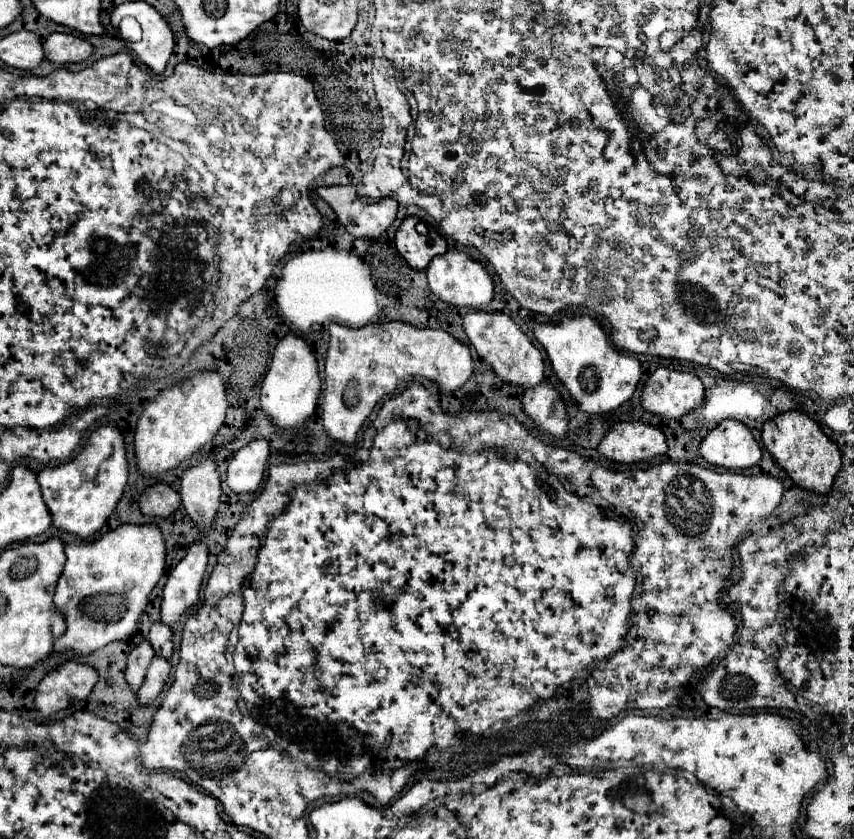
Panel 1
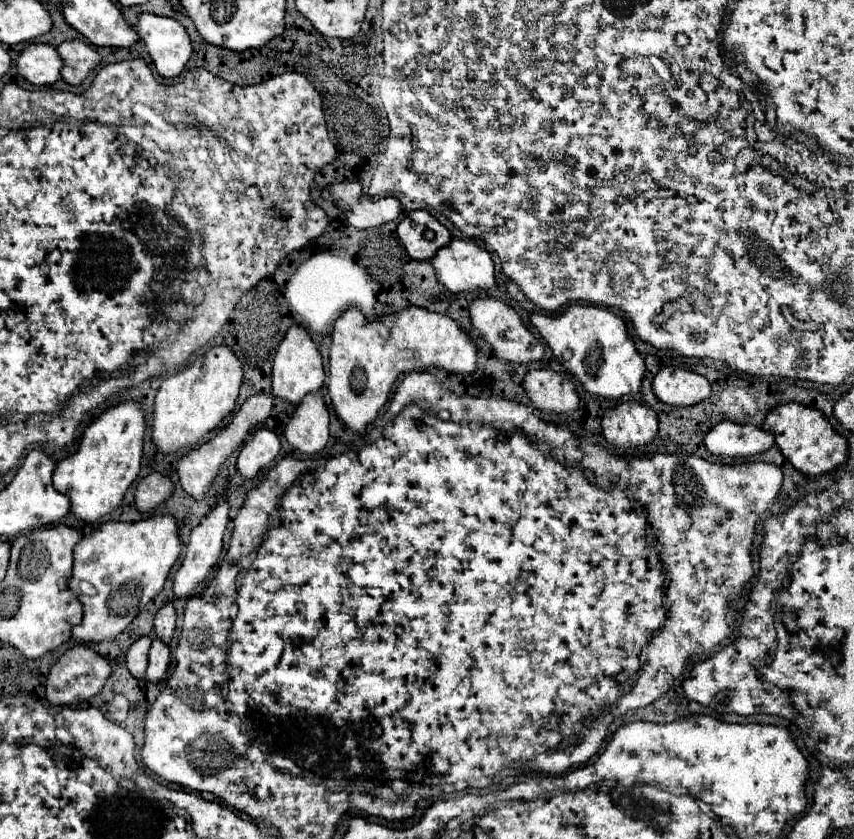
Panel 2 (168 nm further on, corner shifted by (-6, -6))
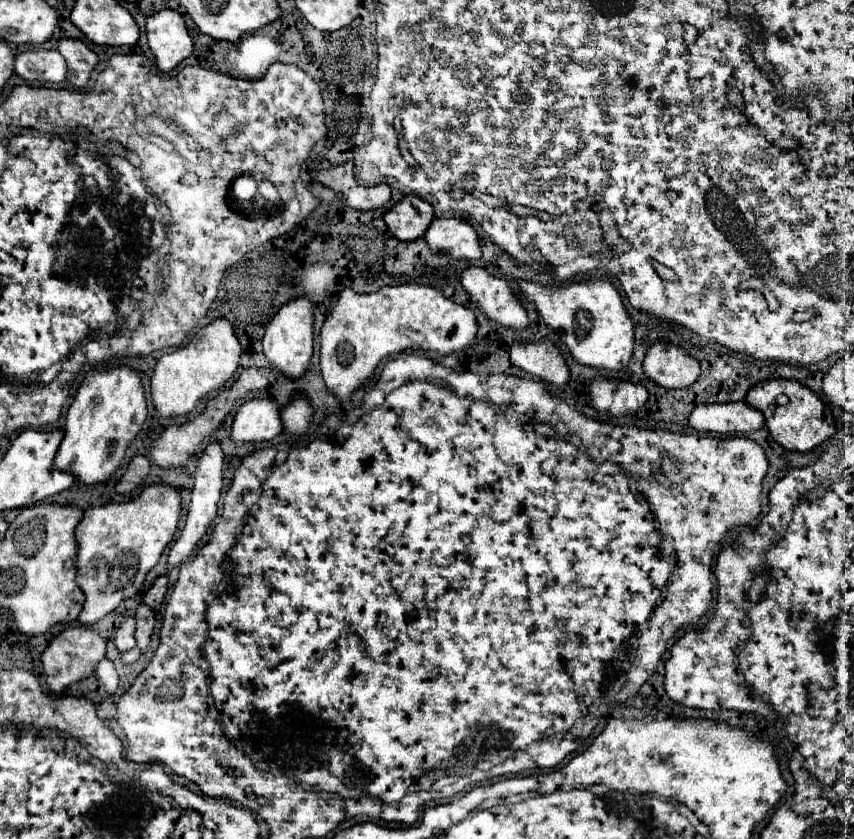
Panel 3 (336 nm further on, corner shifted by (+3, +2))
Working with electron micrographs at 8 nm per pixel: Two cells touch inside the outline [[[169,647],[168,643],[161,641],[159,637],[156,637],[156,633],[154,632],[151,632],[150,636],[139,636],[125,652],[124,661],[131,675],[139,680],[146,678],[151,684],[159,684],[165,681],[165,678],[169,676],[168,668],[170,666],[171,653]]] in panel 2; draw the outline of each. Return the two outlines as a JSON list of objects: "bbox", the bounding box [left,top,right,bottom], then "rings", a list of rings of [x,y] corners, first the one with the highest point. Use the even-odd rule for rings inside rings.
[{"bbox":[145,633,170,684],"rings":[[[150,633],[152,643],[148,654],[148,667],[145,672],[145,678],[151,684],[159,684],[165,681],[169,676],[168,668],[170,666],[170,646],[156,637],[156,633]]]},{"bbox":[124,636,151,679],"rings":[[[139,636],[125,652],[124,661],[135,679],[144,679],[148,667],[148,654],[151,648],[151,636]]]}]

